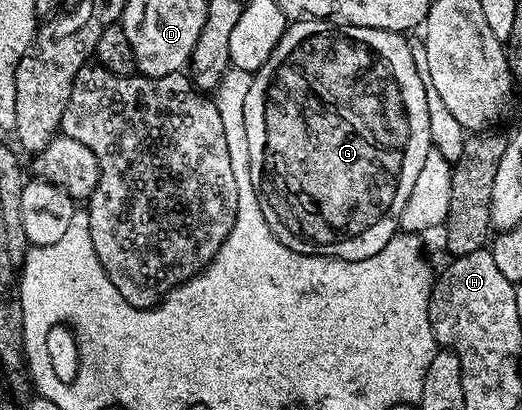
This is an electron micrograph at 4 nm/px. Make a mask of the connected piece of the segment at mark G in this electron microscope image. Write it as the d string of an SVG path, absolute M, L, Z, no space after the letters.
M331 18L327 20L294 20L289 23L287 30L282 34L274 54L266 58L266 62L253 75L250 82L250 92L246 96L246 142L250 142L250 182L254 182L254 190L258 194L258 202L262 206L262 214L266 214L266 222L270 230L278 238L278 242L285 244L290 250L298 250L302 254L311 256L337 256L340 260L361 260L370 258L390 242L390 238L397 235L400 226L402 206L406 206L406 198L410 198L410 190L418 179L418 173L426 162L426 154L433 147L430 132L430 115L427 113L426 83L419 77L418 68L415 65L414 56L411 54L409 41L401 33L390 30L374 30L362 26L349 26L343 22L337 22Z

